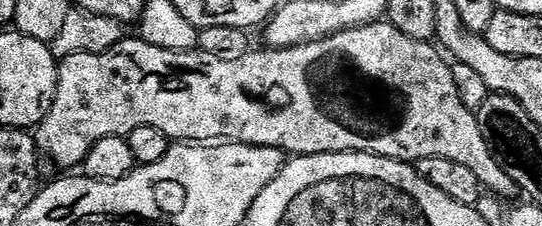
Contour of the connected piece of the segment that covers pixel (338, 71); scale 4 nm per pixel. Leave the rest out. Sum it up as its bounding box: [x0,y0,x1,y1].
[33,20,516,200]

